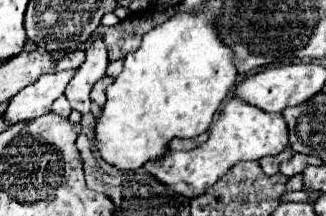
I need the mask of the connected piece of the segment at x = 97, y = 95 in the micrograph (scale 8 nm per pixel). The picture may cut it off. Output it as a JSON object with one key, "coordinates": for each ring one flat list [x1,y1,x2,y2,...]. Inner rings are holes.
{"coordinates":[[105,75,105,77,101,77,101,79,95,83,95,87,93,87,93,91,91,91,91,99,93,99,93,103,97,103,99,107,105,105,105,87,107,87,111,81,113,81,113,77]]}

